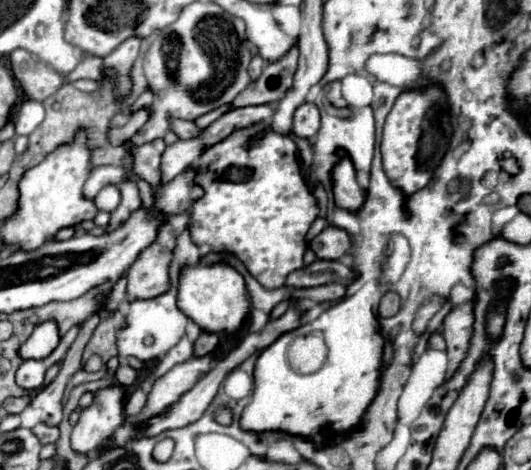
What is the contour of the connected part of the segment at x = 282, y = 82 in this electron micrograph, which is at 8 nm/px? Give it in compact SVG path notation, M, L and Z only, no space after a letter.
M292 49L284 61L276 61L276 65L266 65L262 77L252 81L236 101L232 101L232 109L244 105L260 105L260 103L276 103L292 89L292 77L296 73L296 57L298 49Z

